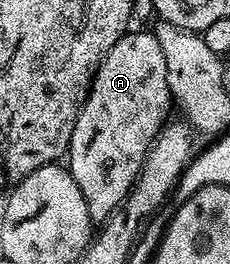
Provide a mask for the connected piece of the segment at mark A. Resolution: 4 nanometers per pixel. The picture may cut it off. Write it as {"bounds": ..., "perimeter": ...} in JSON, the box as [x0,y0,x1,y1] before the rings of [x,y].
{"bounds":[66,31,174,223],"perimeter":[[[152,31],[125,33],[98,67],[66,154],[67,171],[86,199],[92,222],[103,223],[128,198],[152,144],[170,120],[171,109],[174,102],[166,77],[166,58],[158,39]]]}

